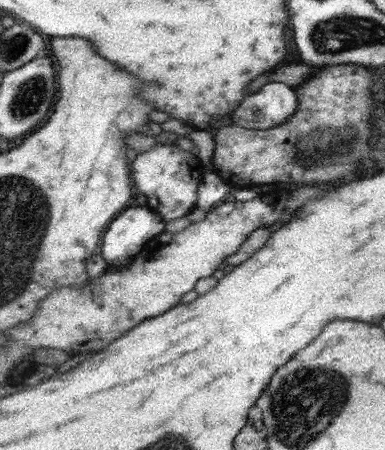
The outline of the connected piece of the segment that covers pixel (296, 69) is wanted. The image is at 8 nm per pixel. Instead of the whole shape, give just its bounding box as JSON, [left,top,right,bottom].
[248,63,319,93]

